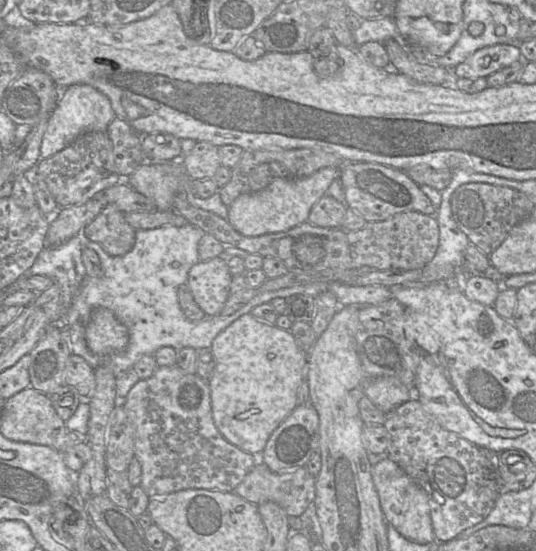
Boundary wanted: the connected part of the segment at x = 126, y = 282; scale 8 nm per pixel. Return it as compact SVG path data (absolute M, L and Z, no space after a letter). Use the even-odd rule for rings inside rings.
M191 223L180 227L161 226L154 229L138 229L134 246L122 256L111 256L99 244L85 239L85 245L98 255L103 274L99 277L89 277L86 274L80 285L80 293L73 297L66 314L58 319L63 320L70 327L71 354L81 356L93 369L107 366L115 376L122 375L133 369L134 364L142 356L154 355L159 348L164 346L170 346L175 350L183 347L210 348L214 338L232 322L250 313L256 306L269 303L274 298L285 299L297 294L315 297L328 290L329 283L308 283L266 291L253 297L230 315L206 317L199 321L189 320L179 306L177 289L181 284L187 283L190 268L200 262L198 242L204 234L202 229ZM96 307L105 307L112 311L127 328L129 342L124 350L97 355L88 348L85 338L86 326L90 320L91 311Z

